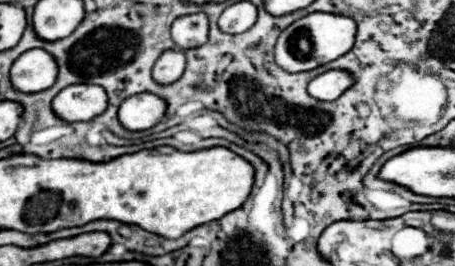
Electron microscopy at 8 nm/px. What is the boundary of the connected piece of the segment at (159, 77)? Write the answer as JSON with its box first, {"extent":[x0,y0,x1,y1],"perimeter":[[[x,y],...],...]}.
{"extent":[153,49,185,83],"perimeter":[[[171,49],[171,51],[163,51],[163,55],[155,61],[153,67],[153,79],[157,83],[173,83],[181,77],[185,69],[185,53],[179,49]]]}

